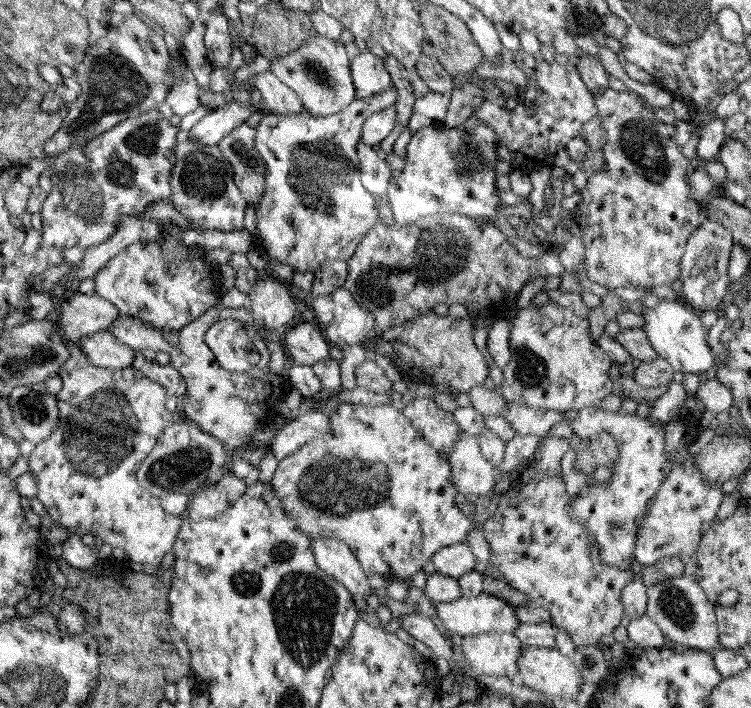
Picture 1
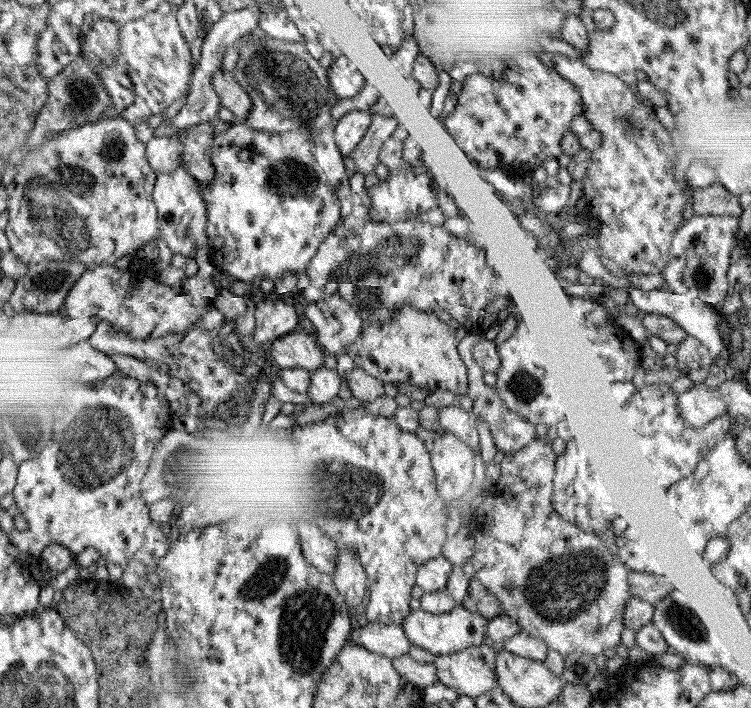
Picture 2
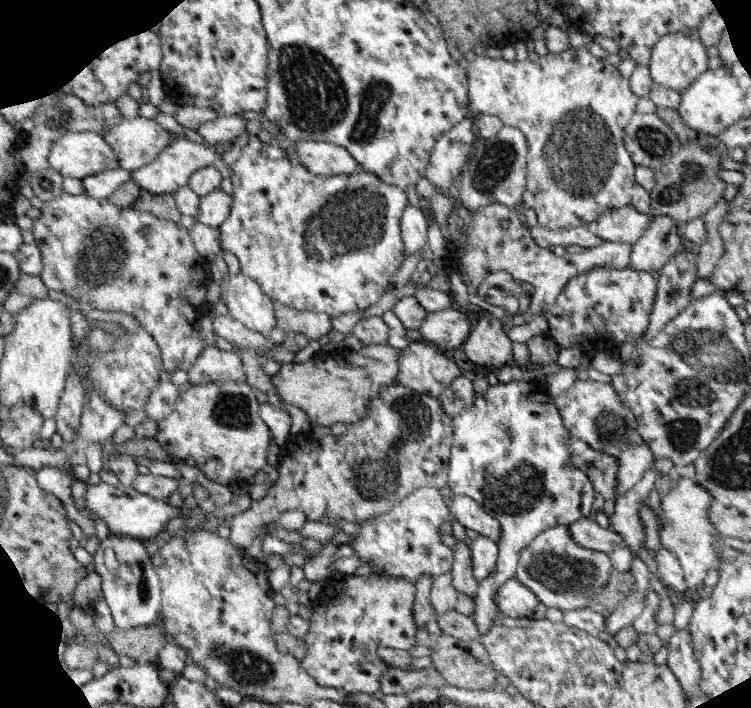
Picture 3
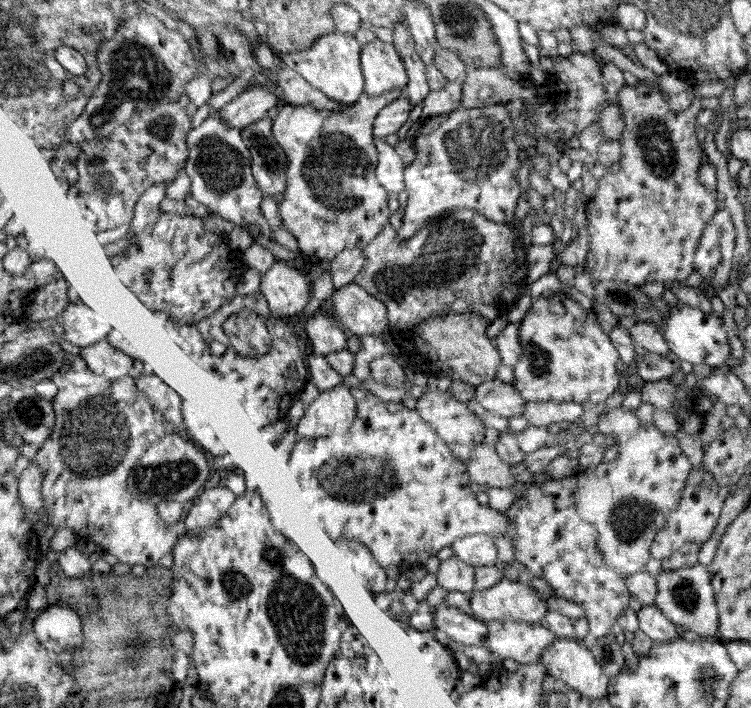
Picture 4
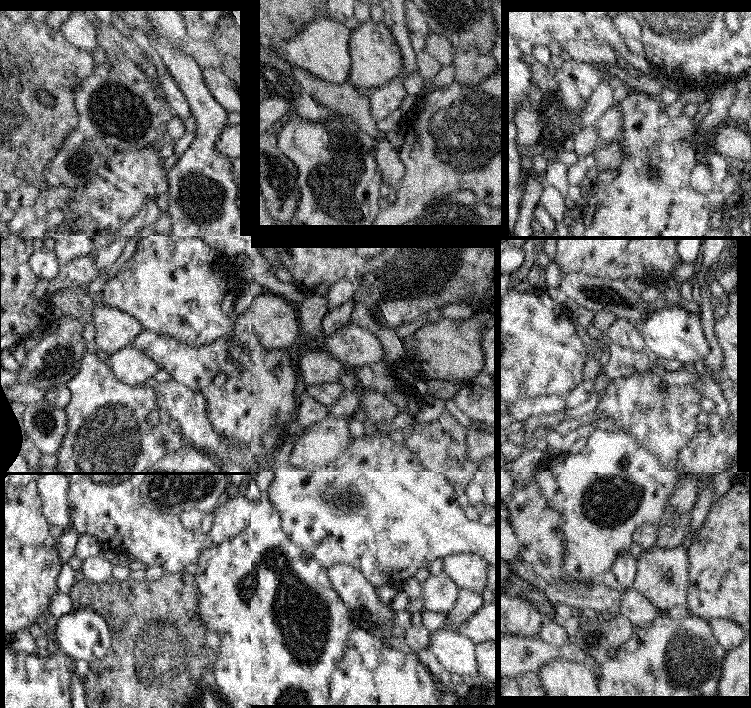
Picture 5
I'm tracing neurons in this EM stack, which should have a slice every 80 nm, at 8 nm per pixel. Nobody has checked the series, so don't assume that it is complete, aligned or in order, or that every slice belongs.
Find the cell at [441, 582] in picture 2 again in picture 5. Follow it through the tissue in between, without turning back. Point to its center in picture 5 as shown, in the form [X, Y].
[471, 572]

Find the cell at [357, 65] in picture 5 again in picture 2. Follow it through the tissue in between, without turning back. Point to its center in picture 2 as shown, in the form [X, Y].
[345, 76]

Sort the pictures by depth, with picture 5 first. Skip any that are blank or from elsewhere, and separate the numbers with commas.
5, 4, 1, 3, 2

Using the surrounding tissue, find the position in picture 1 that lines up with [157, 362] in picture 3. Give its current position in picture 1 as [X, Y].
[572, 451]

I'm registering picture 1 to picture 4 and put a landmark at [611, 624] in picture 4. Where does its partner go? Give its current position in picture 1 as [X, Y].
[599, 633]

